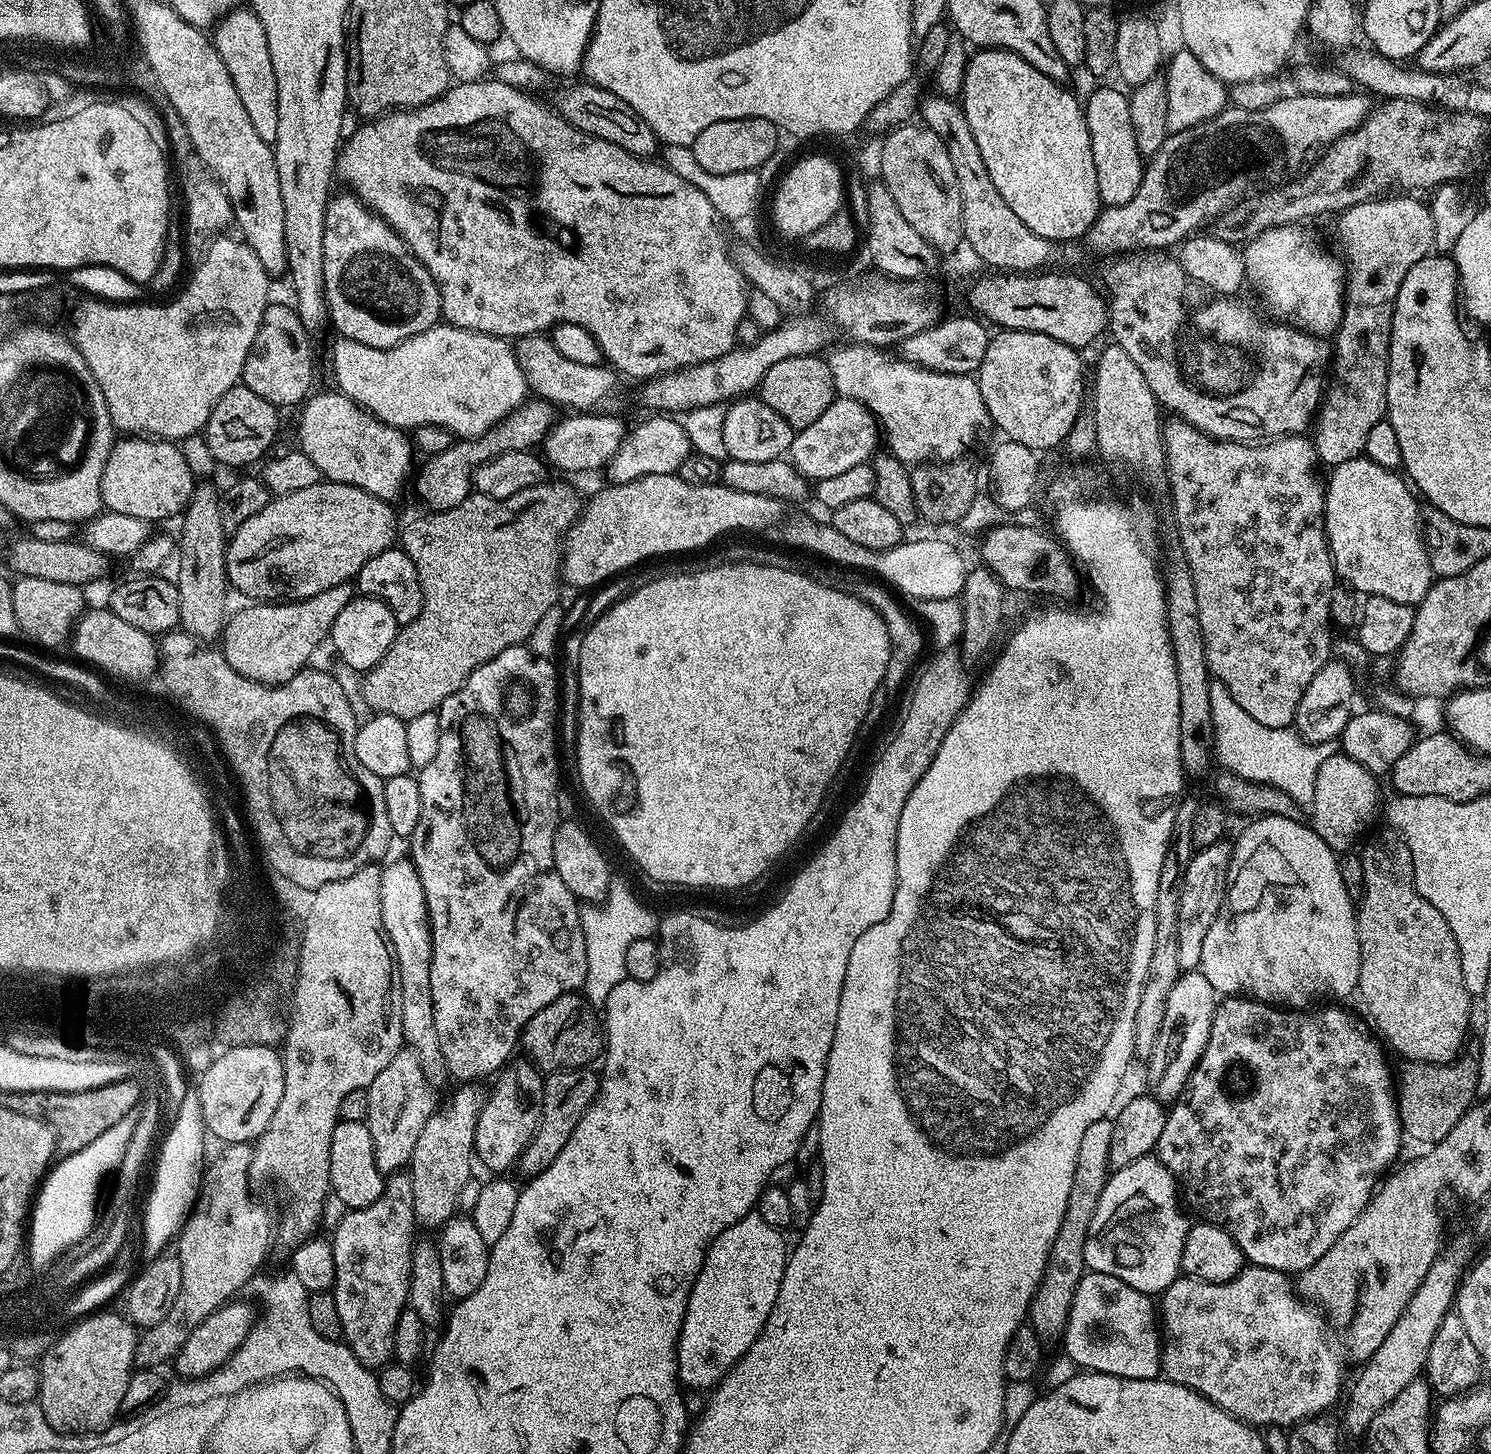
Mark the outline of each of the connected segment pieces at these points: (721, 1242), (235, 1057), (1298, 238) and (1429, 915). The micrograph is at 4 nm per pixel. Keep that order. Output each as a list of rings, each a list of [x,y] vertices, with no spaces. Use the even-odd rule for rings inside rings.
[[[745,1218],[734,1222],[734,1226],[726,1226],[726,1230],[722,1230],[722,1234],[718,1234],[718,1238],[714,1238],[714,1242],[708,1247],[702,1270],[696,1281],[692,1283],[690,1298],[680,1331],[680,1341],[676,1344],[676,1374],[685,1389],[711,1390],[715,1388],[720,1383],[720,1379],[748,1353],[750,1346],[754,1346],[754,1342],[758,1338],[762,1326],[766,1326],[766,1318],[770,1318],[770,1314],[774,1310],[774,1302],[778,1298],[778,1286],[782,1282],[782,1274],[790,1251],[789,1245],[784,1245],[784,1236],[785,1233],[781,1229],[769,1226],[768,1223],[762,1222],[758,1218]]]
[[[238,1045],[221,1056],[200,1076],[200,1101],[205,1129],[225,1145],[254,1142],[266,1130],[284,1089],[284,1062],[275,1047]]]
[[[1303,223],[1267,228],[1243,245],[1243,275],[1256,287],[1277,321],[1301,328],[1313,336],[1328,338],[1335,333],[1344,313],[1346,269],[1339,255],[1324,252]]]
[[[1387,830],[1388,832],[1380,832],[1377,836],[1372,836],[1365,842],[1364,848],[1359,849],[1360,861],[1362,862],[1362,870],[1364,871],[1364,893],[1358,898],[1358,907],[1356,908],[1356,933],[1358,934],[1358,942],[1360,943],[1360,986],[1358,989],[1358,997],[1364,1003],[1364,1008],[1368,1011],[1370,1019],[1376,1023],[1376,1028],[1381,1032],[1379,1035],[1386,1041],[1388,1039],[1387,1047],[1397,1052],[1400,1056],[1405,1056],[1403,1059],[1408,1062],[1419,1062],[1421,1064],[1449,1064],[1451,1060],[1457,1059],[1461,1055],[1460,1047],[1464,1044],[1464,1039],[1468,1036],[1468,1019],[1472,1016],[1472,1004],[1474,1004],[1474,998],[1468,993],[1468,987],[1466,982],[1462,982],[1462,958],[1460,957],[1460,951],[1458,950],[1458,942],[1454,938],[1454,934],[1450,930],[1450,926],[1446,922],[1446,918],[1442,918],[1440,912],[1434,910],[1434,906],[1430,906],[1430,902],[1426,902],[1426,898],[1422,898],[1422,894],[1416,889],[1416,875],[1414,874],[1414,862],[1412,861],[1412,846],[1411,843],[1405,837],[1401,836],[1399,832],[1395,830]]]

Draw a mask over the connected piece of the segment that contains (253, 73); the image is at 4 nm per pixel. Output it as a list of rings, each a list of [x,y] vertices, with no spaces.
[[[241,6],[221,16],[214,31],[218,54],[234,82],[234,90],[238,90],[238,98],[242,98],[242,106],[246,106],[250,123],[254,130],[258,130],[258,138],[275,145],[278,138],[278,82],[274,78],[274,66],[270,62],[270,50],[266,46],[266,30],[262,30],[262,22],[255,12]]]

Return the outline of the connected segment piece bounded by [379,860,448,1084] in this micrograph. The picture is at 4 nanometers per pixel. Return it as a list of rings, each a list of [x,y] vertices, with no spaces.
[[[410,860],[394,862],[381,869],[380,909],[384,933],[396,959],[397,976],[402,986],[402,1030],[405,1043],[416,1053],[423,1072],[433,1084],[447,1081],[447,1068],[434,1025],[433,999],[430,993],[432,932],[428,928],[425,891],[416,867]]]

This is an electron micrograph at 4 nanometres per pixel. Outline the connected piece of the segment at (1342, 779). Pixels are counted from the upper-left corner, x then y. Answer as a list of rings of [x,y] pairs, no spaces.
[[[1343,752],[1325,757],[1313,780],[1314,821],[1312,827],[1330,848],[1340,854],[1349,851],[1356,837],[1370,823],[1378,808],[1377,777]]]

